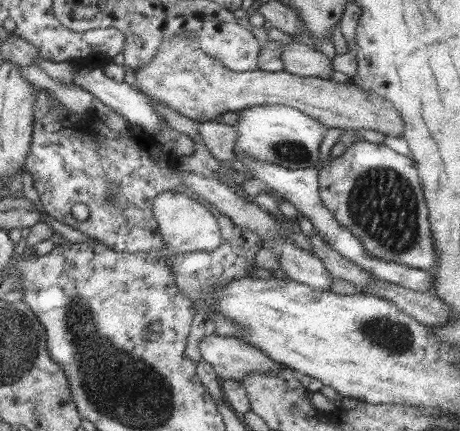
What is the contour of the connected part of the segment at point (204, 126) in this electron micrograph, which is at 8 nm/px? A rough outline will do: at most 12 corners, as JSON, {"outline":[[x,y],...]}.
{"outline":[[216,120],[197,135],[215,160],[233,160],[235,132]]}

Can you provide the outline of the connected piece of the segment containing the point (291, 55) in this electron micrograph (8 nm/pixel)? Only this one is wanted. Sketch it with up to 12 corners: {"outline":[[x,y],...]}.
{"outline":[[279,43],[283,71],[330,78],[331,60],[302,43]]}

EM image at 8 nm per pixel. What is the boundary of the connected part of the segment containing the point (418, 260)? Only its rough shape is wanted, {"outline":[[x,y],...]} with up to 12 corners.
{"outline":[[355,141],[318,194],[369,255],[437,265],[416,163]]}

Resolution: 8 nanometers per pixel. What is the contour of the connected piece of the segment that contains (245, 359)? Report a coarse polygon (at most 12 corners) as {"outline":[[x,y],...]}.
{"outline":[[203,337],[199,357],[217,380],[281,368],[235,337]]}

